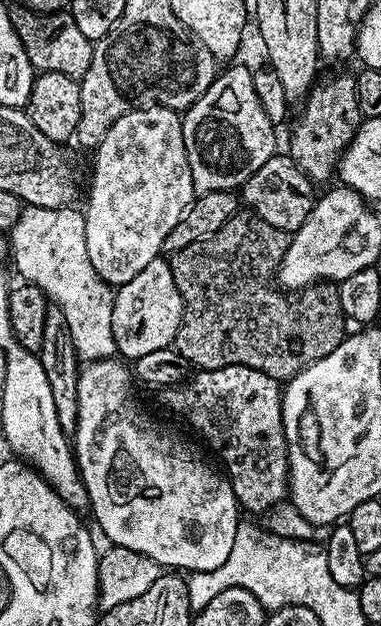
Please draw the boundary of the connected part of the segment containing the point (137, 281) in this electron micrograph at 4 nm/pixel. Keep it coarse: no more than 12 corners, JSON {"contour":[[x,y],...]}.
{"contour":[[154,260],[119,286],[113,335],[135,359],[175,342],[184,306]]}

